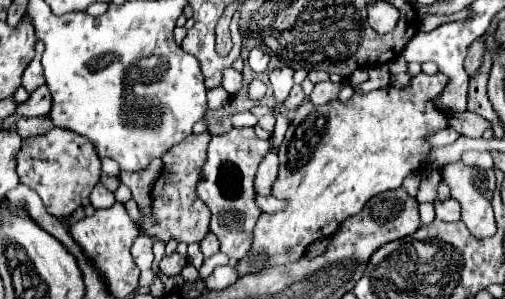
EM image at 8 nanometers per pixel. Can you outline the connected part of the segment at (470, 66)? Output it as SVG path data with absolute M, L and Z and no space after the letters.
M479 36L471 46L469 46L469 52L465 56L465 72L467 76L475 76L481 68L481 60L483 60L483 54L485 54L485 36Z

